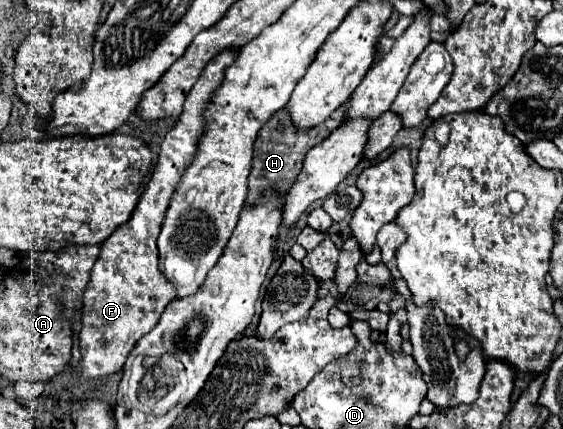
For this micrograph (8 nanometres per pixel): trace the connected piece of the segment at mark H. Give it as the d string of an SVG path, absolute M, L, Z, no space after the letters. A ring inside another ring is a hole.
M344 102L338 112L334 112L326 122L322 122L322 126L314 126L314 130L298 130L286 108L272 114L256 138L252 172L248 176L248 200L246 202L248 204L258 202L262 198L262 192L268 188L276 188L286 194L302 170L302 162L306 158L306 152L310 148L314 148L316 144L320 144L324 138L328 138L328 134L340 126L340 122L344 120L344 114L346 114L346 106L350 106L350 104Z

